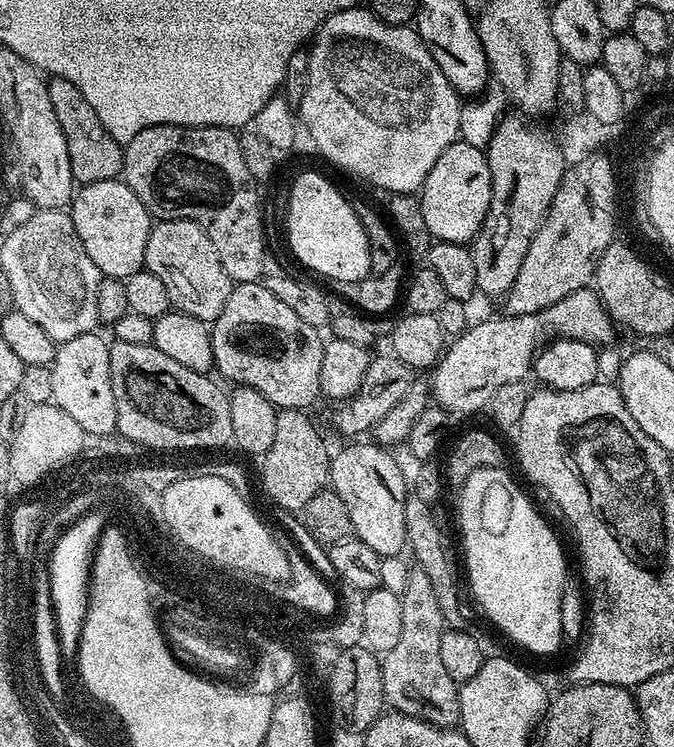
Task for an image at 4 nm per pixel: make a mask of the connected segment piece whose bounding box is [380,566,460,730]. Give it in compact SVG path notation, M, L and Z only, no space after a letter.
M413 567L406 590L400 593L402 602L402 635L394 650L383 653L382 690L389 709L425 720L448 730L460 722L460 689L458 682L450 678L442 662L442 634L446 630L442 606L434 595L434 582L426 578L419 567Z

